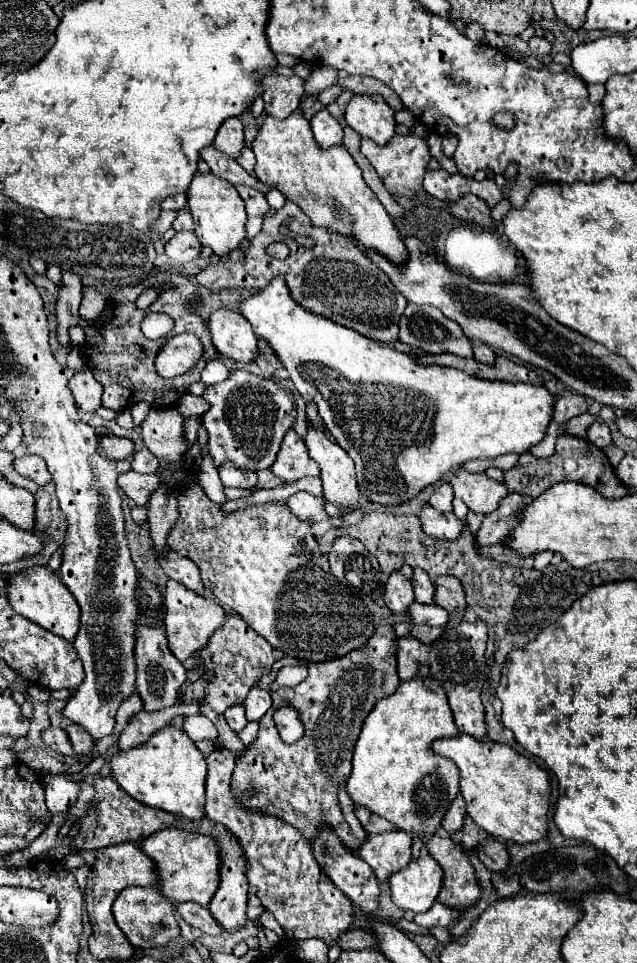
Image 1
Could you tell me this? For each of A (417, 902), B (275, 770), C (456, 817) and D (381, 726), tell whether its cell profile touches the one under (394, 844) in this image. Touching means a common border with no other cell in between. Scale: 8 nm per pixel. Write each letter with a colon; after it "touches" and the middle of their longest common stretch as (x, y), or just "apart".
A: touches (398, 870)
B: touches (361, 844)
C: apart
D: touches (404, 832)

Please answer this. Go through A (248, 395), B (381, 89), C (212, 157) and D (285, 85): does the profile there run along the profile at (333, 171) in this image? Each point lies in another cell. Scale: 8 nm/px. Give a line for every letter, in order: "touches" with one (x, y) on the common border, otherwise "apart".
A: apart
B: apart
C: touches (263, 181)
D: touches (281, 118)

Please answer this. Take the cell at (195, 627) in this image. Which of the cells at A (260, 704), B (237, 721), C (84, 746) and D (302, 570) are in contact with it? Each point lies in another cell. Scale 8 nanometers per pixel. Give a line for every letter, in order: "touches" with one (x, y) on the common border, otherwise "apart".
A: apart
B: apart
C: apart
D: touches (219, 602)

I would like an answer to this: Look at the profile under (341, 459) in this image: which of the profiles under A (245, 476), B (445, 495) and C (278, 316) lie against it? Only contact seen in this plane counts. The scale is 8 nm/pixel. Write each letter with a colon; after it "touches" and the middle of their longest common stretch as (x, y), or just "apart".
A: apart
B: apart
C: touches (350, 458)

